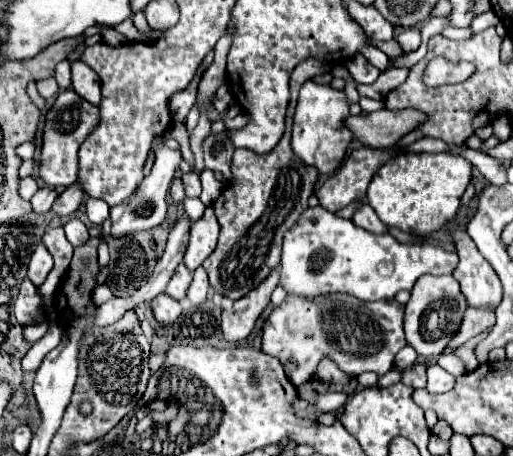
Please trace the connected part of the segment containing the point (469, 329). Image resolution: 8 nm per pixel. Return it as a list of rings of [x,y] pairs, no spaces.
[[[467,308],[467,312],[463,314],[463,324],[459,326],[459,332],[455,334],[455,338],[451,340],[451,344],[447,344],[447,348],[457,348],[461,344],[465,344],[467,340],[471,340],[473,336],[481,334],[481,332],[489,332],[495,324],[495,314],[487,312],[487,310],[475,310],[475,308]]]

